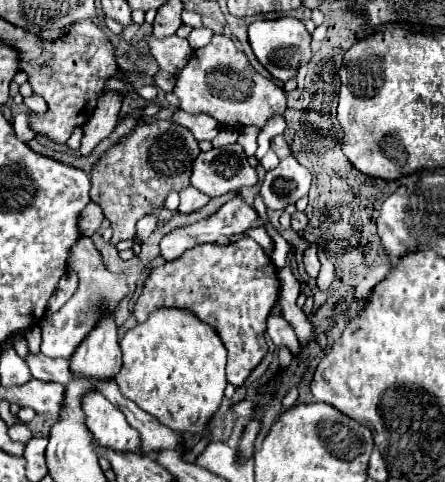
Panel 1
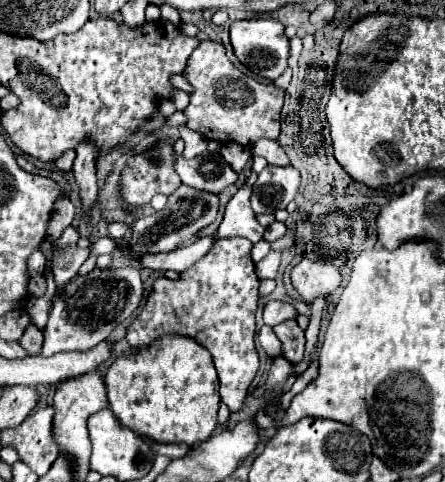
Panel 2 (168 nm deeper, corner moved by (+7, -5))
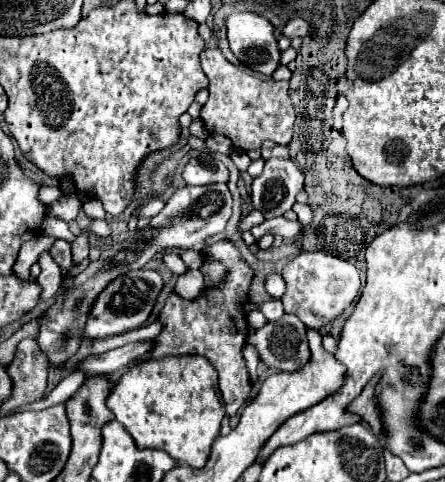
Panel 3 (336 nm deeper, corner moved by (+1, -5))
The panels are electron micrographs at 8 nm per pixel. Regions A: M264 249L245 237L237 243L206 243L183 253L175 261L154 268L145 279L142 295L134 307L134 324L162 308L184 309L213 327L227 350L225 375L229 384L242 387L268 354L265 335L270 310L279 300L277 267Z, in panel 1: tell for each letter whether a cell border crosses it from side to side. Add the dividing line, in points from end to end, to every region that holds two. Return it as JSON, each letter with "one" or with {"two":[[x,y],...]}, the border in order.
{"A":"one"}

